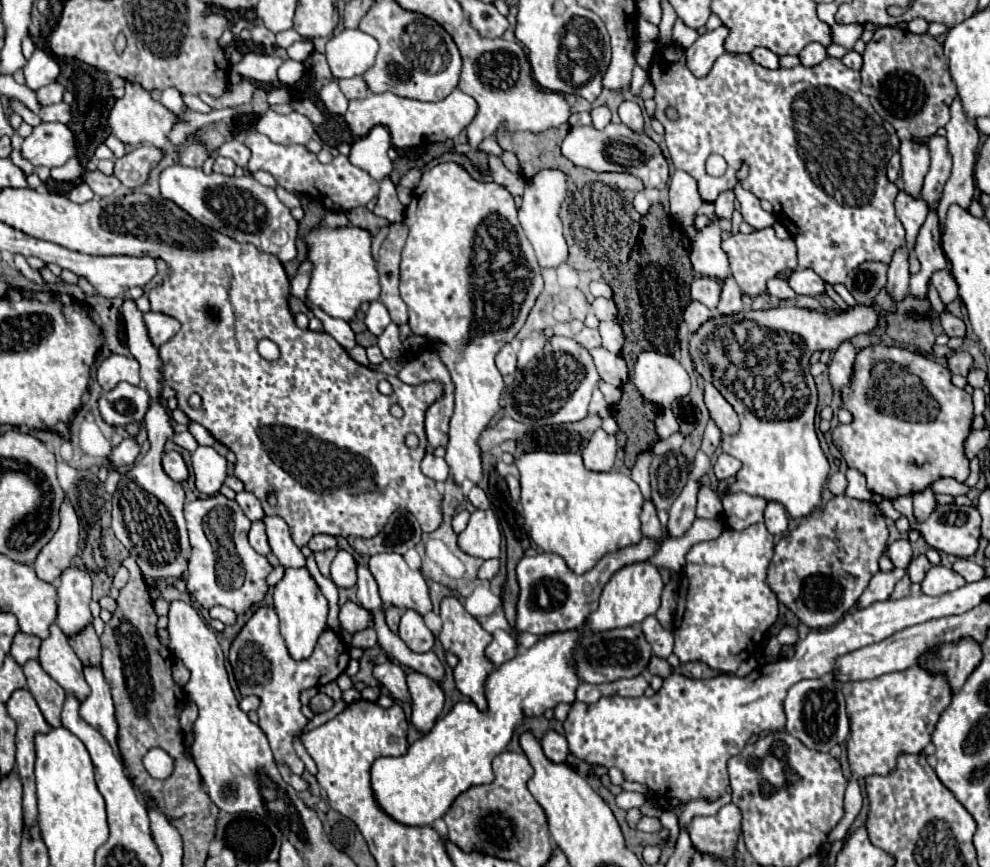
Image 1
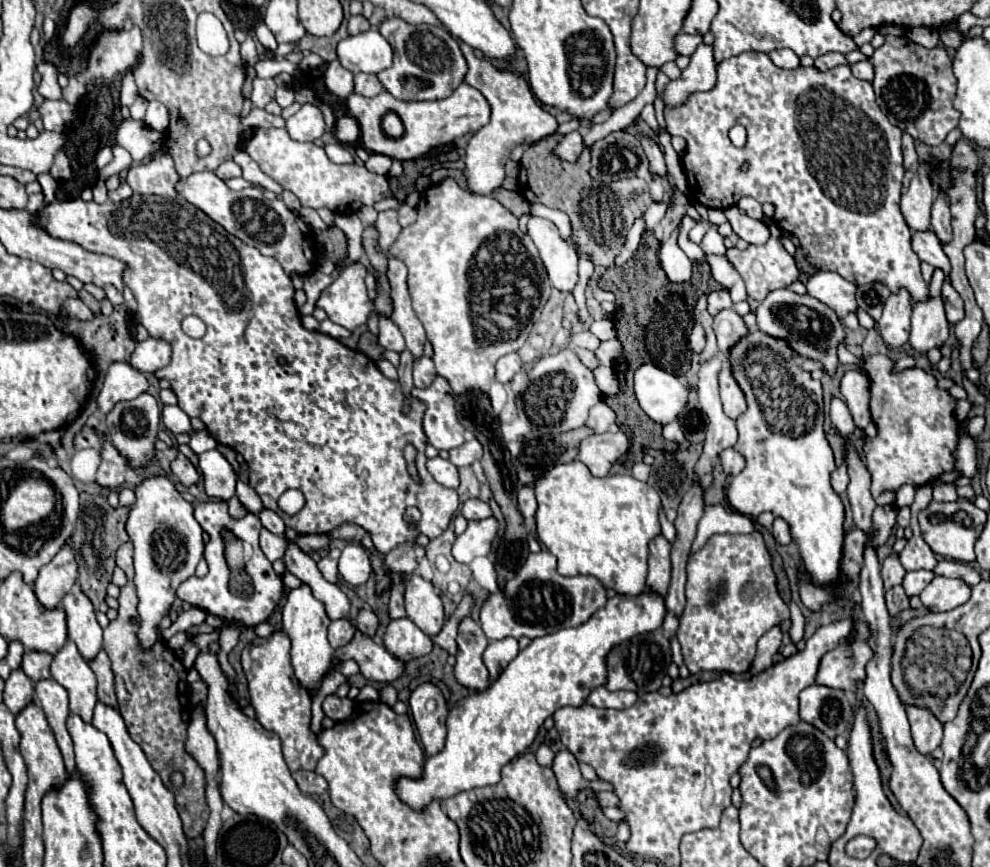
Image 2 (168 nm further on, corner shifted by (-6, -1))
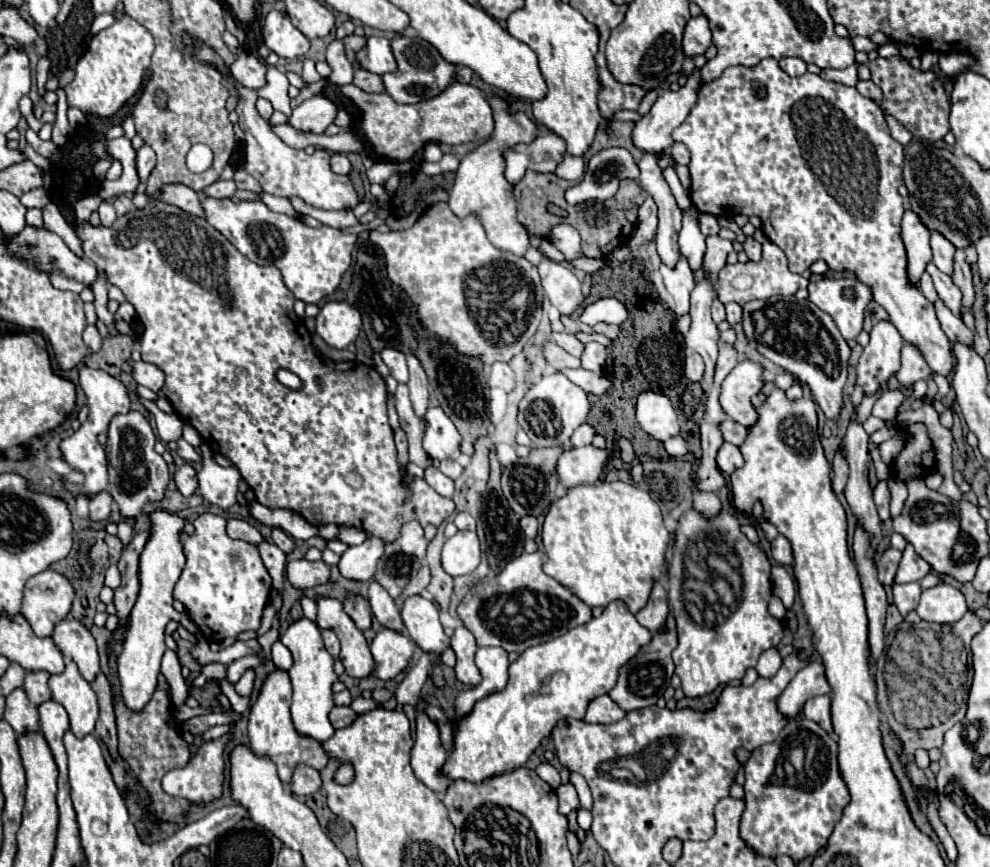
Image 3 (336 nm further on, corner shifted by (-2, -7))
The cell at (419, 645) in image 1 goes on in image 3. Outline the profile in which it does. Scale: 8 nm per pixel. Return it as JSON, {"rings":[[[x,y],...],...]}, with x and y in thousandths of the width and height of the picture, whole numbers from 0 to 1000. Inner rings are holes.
{"rings":[[[396,725],[384,728],[374,744],[374,751],[378,758],[376,779],[386,785],[398,783],[402,776],[408,774],[412,762],[418,758],[420,749],[422,746],[412,732],[400,730]]]}

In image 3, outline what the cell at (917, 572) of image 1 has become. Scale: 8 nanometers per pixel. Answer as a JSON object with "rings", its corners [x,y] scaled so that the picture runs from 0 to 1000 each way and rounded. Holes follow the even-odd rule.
{"rings":[[[913,672],[913,675],[903,675],[903,698],[907,700],[909,709],[915,712],[919,705],[927,700],[931,677],[929,672]]]}

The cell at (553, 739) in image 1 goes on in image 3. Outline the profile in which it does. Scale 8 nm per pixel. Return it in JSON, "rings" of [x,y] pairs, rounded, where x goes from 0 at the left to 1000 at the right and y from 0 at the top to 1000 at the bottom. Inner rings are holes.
{"rings":[[[572,903],[572,905],[566,905],[562,910],[562,917],[564,917],[564,924],[566,924],[566,931],[564,935],[568,940],[574,940],[576,935],[584,933],[586,931],[586,924],[584,924],[584,917],[582,917],[582,910],[578,903]]]}

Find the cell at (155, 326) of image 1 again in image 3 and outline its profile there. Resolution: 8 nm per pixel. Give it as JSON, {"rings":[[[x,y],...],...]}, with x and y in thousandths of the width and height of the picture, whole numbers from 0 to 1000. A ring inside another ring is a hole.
{"rings":[[[139,416],[139,419],[133,419],[135,421],[135,439],[149,446],[152,451],[160,453],[166,444],[166,430],[158,423],[158,421],[152,421],[152,419],[145,419],[145,416]]]}

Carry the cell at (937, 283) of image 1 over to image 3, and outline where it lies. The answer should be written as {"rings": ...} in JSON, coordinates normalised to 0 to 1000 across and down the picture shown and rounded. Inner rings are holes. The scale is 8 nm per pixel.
{"rings":[[[945,347],[943,354],[945,354],[945,363],[947,363],[947,370],[949,370],[952,382],[956,384],[956,389],[958,389],[962,396],[982,398],[984,384],[982,384],[968,366],[964,366],[964,361],[960,361],[960,356],[958,356],[952,347]]]}

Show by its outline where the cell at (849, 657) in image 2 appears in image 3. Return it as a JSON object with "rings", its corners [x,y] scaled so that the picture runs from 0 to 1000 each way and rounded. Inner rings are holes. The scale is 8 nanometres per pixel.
{"rings":[[[820,762],[804,776],[804,781],[796,788],[796,792],[786,804],[786,809],[784,809],[786,822],[798,832],[812,818],[812,811],[816,806],[834,802],[834,799],[838,799],[838,790],[832,781],[830,765]]]}

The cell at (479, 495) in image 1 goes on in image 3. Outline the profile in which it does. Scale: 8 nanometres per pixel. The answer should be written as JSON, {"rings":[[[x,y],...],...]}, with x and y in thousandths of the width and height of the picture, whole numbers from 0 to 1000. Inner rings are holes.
{"rings":[[[463,592],[459,596],[459,606],[465,610],[465,612],[479,612],[481,610],[481,601],[475,592]]]}

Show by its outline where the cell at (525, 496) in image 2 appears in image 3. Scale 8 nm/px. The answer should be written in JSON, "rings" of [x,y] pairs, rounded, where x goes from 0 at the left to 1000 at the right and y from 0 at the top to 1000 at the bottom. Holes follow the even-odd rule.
{"rings":[[[527,596],[525,599],[525,608],[529,612],[529,617],[533,622],[541,622],[541,615],[543,615],[543,601],[539,596]]]}

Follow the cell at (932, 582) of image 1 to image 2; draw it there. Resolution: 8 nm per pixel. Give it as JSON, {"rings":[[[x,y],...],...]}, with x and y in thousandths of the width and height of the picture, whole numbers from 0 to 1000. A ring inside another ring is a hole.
{"rings":[[[947,663],[929,684],[929,691],[941,705],[960,705],[980,691],[980,677],[972,668]]]}

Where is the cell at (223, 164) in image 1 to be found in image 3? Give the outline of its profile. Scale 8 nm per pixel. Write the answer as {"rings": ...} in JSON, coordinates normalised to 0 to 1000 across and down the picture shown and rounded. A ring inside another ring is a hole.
{"rings":[[[218,209],[216,213],[208,216],[204,223],[208,227],[216,227],[216,230],[232,230],[238,223],[238,213],[236,213],[236,209]]]}

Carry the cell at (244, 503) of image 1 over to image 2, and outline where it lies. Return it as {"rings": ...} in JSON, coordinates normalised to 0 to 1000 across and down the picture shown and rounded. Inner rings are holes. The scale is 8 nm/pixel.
{"rings":[[[265,587],[263,592],[261,592],[261,599],[263,599],[263,603],[271,610],[271,612],[275,612],[275,615],[279,615],[279,617],[285,617],[287,615],[287,601],[277,592],[277,589],[273,589],[273,587]]]}

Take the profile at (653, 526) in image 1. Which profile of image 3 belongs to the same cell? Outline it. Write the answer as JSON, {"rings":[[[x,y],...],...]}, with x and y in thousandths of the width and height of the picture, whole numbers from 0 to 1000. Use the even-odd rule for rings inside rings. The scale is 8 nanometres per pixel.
{"rings":[[[663,672],[655,698],[642,709],[642,714],[657,730],[667,730],[667,728],[673,728],[675,707],[677,707],[677,702],[675,702],[675,693],[673,693],[673,679],[667,672]]]}

